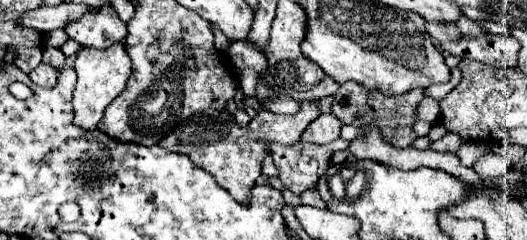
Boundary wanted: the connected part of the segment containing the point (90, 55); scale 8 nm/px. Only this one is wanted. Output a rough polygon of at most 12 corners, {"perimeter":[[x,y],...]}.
{"perimeter":[[119,43],[75,59],[75,125],[93,131],[123,91],[131,59]]}

